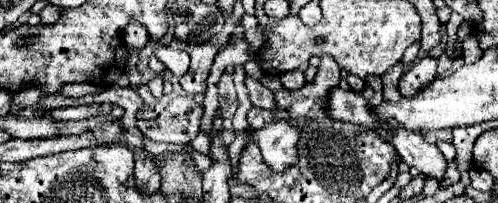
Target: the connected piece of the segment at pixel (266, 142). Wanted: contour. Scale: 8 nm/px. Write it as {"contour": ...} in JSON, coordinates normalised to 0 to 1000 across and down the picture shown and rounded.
{"contour":[[[556,591],[532,611],[524,640],[496,640],[496,690],[516,700],[532,808],[548,847],[572,847],[584,808],[596,808],[596,690],[604,631],[580,611],[576,591]]]}

